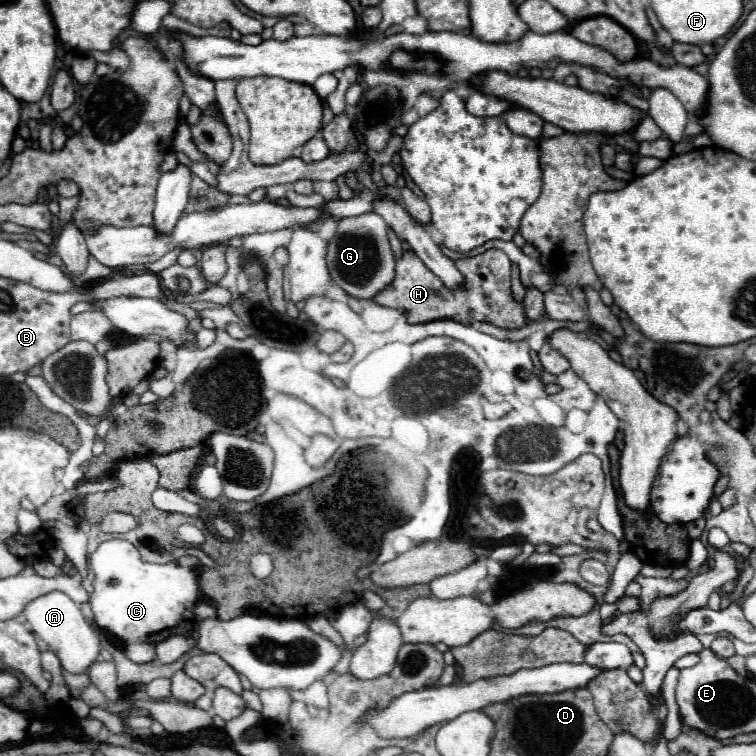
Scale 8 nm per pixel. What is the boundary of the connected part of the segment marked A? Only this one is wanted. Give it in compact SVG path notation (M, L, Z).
M49 592L49 594L39 596L39 598L31 600L31 604L27 604L27 608L23 608L23 616L25 616L27 628L35 636L39 636L49 646L51 652L55 652L55 656L61 660L61 666L67 672L73 672L73 674L87 672L87 668L97 660L99 636L85 622L79 604L75 604L67 594Z

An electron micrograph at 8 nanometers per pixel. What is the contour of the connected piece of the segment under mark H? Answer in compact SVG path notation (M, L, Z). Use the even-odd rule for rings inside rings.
M491 248L483 254L455 260L455 266L463 274L463 288L451 292L443 282L415 256L415 252L407 250L395 264L393 282L383 288L373 302L379 306L399 308L405 312L409 324L425 324L431 320L459 320L461 324L471 322L489 322L499 328L523 328L529 324L523 302L513 298L511 292L511 260L503 250Z

